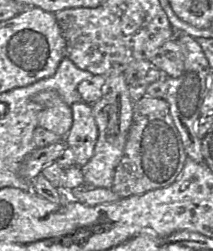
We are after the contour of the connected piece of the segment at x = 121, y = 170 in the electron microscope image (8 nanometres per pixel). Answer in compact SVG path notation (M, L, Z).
M144 96L134 103L124 154L115 169L111 189L120 198L126 198L167 187L177 179L187 158L167 101Z

